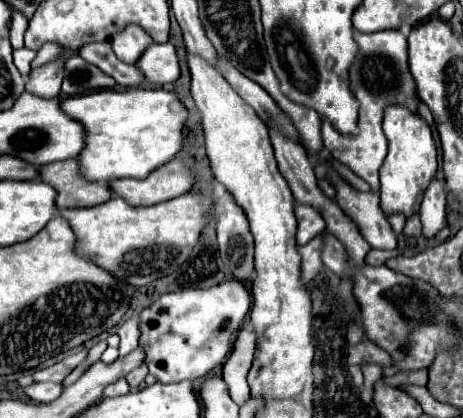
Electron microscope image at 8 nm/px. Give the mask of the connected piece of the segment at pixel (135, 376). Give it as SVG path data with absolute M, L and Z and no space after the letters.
M141 363L141 365L139 365L139 367L135 367L135 369L133 369L125 379L127 379L127 383L131 385L131 389L137 389L137 387L139 387L139 383L147 377L147 373L149 373L149 371L147 371L145 363Z

